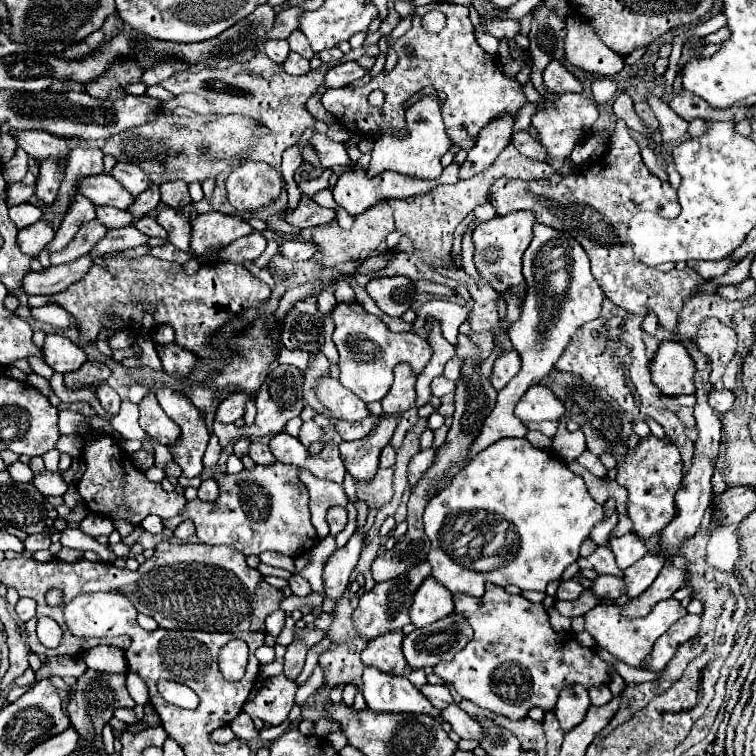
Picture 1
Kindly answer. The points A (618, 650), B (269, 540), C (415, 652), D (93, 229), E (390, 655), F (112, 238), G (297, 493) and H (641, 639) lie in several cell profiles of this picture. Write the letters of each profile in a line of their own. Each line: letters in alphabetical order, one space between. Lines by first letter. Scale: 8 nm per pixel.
A H
B G
C
D
E
F

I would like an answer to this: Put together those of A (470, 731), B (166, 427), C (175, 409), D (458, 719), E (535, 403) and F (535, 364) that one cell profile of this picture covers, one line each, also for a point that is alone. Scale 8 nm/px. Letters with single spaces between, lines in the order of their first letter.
A D
B
C
E
F

